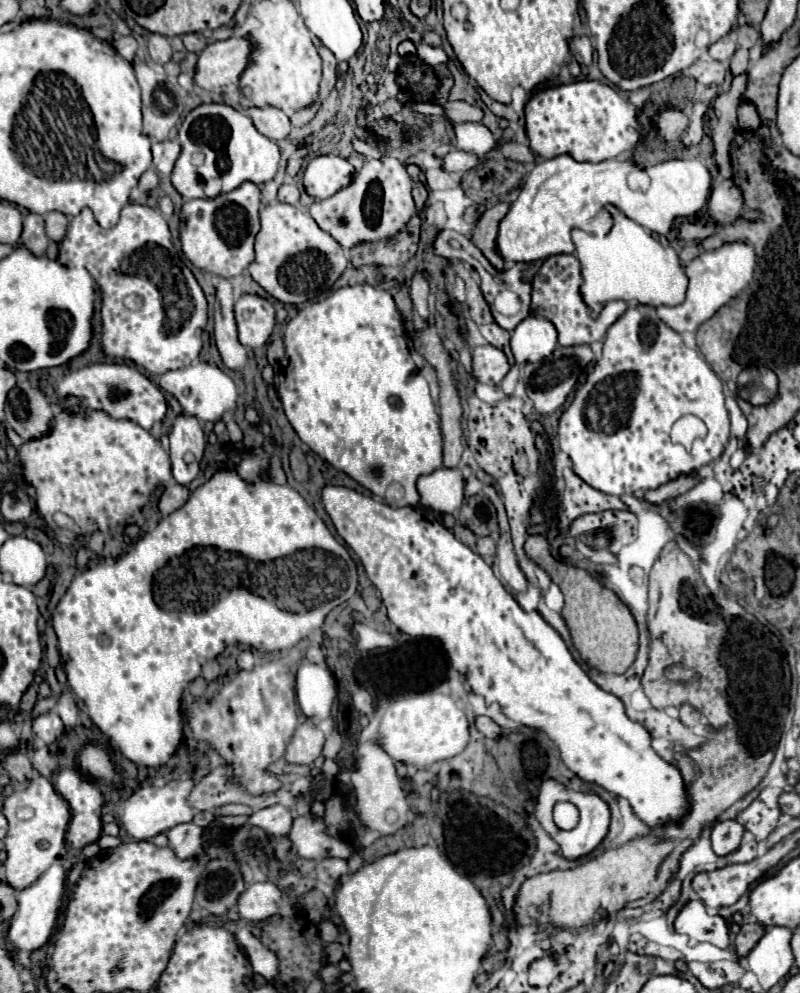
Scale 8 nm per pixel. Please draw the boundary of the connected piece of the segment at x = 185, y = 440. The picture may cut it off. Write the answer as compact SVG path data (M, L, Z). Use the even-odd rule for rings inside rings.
M178 416L170 432L170 460L174 480L188 486L200 472L206 438L194 416Z

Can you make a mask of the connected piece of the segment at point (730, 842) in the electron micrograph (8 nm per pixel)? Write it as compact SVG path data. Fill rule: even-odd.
M724 820L716 822L712 828L712 848L716 854L724 856L734 852L740 846L744 834L744 826L738 824L736 820Z

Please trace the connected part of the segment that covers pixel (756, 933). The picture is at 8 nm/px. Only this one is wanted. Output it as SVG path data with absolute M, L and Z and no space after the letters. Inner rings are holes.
M744 924L744 926L738 930L736 940L734 940L738 954L740 954L740 956L746 956L746 954L756 946L756 942L762 938L762 934L764 934L764 930L762 930L760 924Z

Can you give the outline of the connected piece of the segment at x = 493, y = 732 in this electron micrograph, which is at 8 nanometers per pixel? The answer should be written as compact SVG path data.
M478 716L478 718L476 718L476 728L478 728L484 736L488 736L488 738L498 738L498 734L500 734L498 724L492 722L488 716Z

